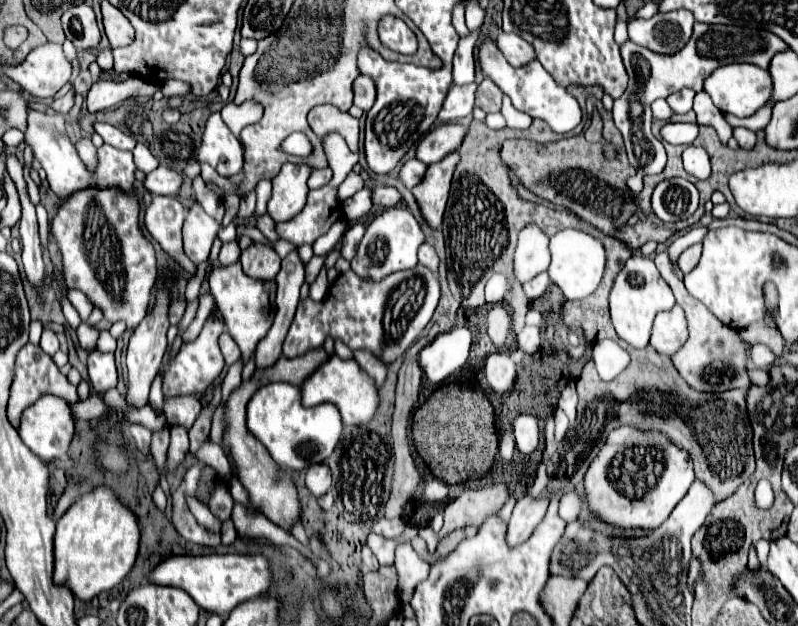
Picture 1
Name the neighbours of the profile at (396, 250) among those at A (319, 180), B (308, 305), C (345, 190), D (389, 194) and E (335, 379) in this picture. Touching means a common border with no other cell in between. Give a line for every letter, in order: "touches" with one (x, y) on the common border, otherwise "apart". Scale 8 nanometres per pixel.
A: apart
B: touches (384, 277)
C: apart
D: touches (391, 206)
E: apart

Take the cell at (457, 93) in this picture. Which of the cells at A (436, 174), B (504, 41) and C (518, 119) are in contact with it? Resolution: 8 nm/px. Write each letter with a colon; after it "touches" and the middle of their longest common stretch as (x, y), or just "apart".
A: apart
B: apart
C: apart

